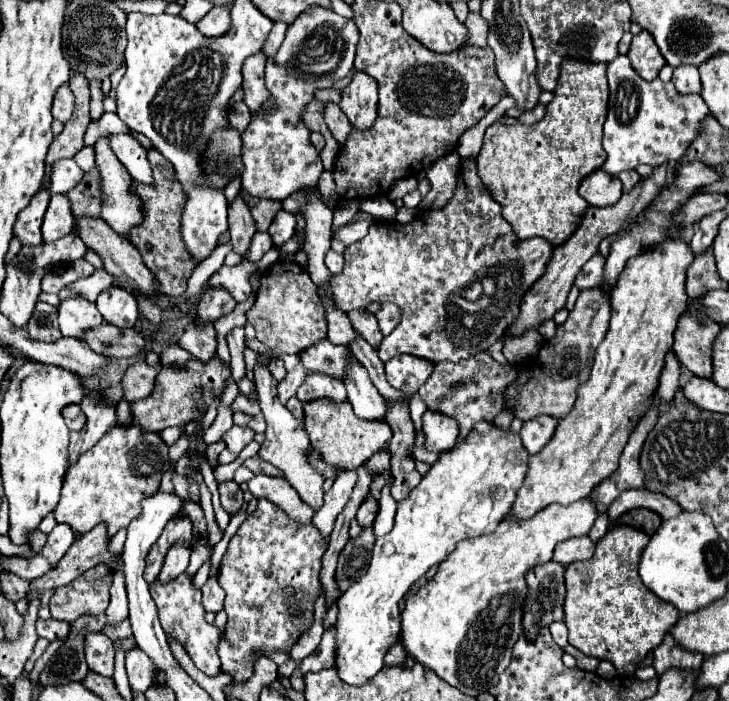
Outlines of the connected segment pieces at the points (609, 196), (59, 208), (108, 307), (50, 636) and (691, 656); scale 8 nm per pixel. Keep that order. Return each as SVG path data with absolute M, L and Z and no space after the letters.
M596 170L582 180L580 194L590 206L610 206L622 196L622 182L618 176Z
M54 194L50 198L44 224L42 224L42 236L46 242L58 240L66 234L70 234L74 228L74 216L70 208L70 200L66 194Z
M110 286L96 300L98 310L104 320L118 328L132 328L138 320L138 302L132 292L122 290L120 286Z
M54 618L50 620L36 620L36 632L40 638L46 638L46 640L66 640L68 636L68 630L70 630L70 624L66 622L58 622Z
M666 634L664 642L654 650L654 670L658 676L662 676L662 672L670 670L670 668L678 668L678 670L698 670L702 664L704 656L698 652L688 652L682 650L670 634Z

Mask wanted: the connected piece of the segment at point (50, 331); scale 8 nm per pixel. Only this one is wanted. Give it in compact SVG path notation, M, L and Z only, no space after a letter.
M34 312L34 316L26 324L26 330L34 340L40 342L56 342L58 338L62 338L62 334L58 332L58 312Z

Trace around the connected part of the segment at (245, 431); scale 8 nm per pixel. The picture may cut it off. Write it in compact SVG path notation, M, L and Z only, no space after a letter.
M232 426L232 430L228 430L222 440L226 442L228 450L232 454L240 454L244 450L244 446L248 446L254 440L254 430L246 428L246 426Z

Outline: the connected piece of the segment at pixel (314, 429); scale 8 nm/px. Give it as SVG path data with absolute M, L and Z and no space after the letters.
M312 400L310 404L304 404L306 422L304 430L310 436L310 446L320 450L322 458L338 466L342 470L356 470L358 464L364 464L372 454L386 448L392 436L390 424L382 424L382 420L362 420L354 416L354 410L350 408L350 402L344 400L342 404L330 404L330 400Z

